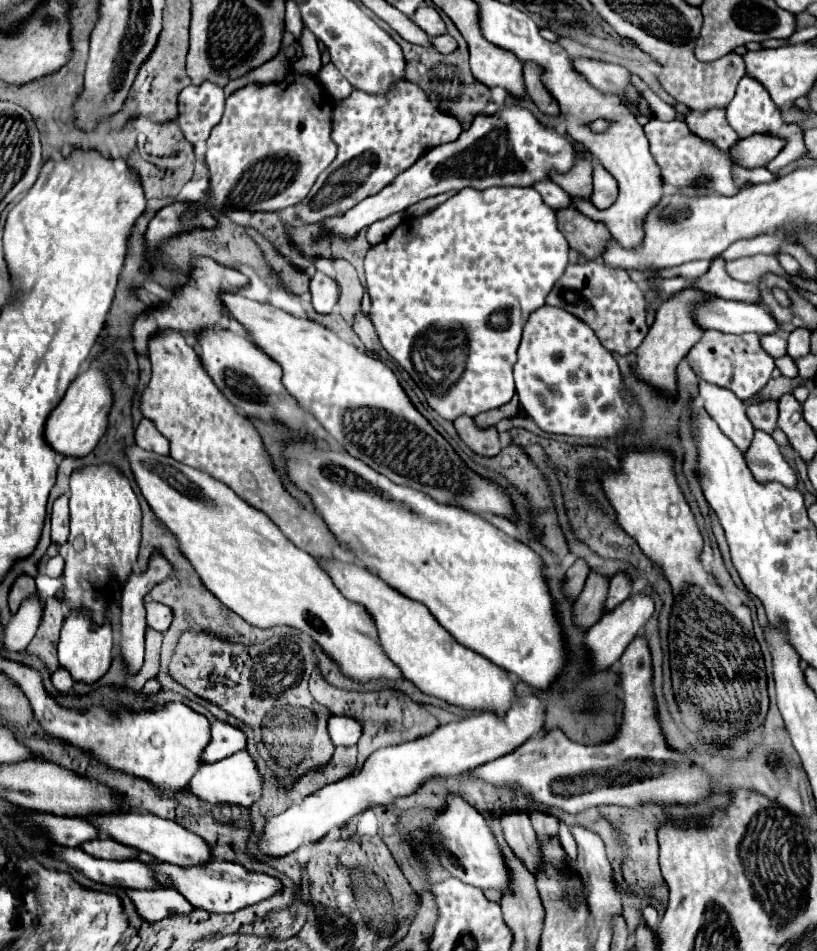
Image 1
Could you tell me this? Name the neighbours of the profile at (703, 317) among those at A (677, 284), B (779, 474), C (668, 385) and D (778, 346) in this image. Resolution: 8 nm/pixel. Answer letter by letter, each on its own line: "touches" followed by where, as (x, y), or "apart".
A: apart
B: apart
C: touches (695, 316)
D: touches (771, 333)

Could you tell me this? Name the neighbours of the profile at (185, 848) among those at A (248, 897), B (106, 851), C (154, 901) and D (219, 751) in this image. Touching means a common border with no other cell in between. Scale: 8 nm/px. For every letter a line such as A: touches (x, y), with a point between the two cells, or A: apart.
A: touches (185, 867)
B: touches (123, 843)
C: apart
D: apart

